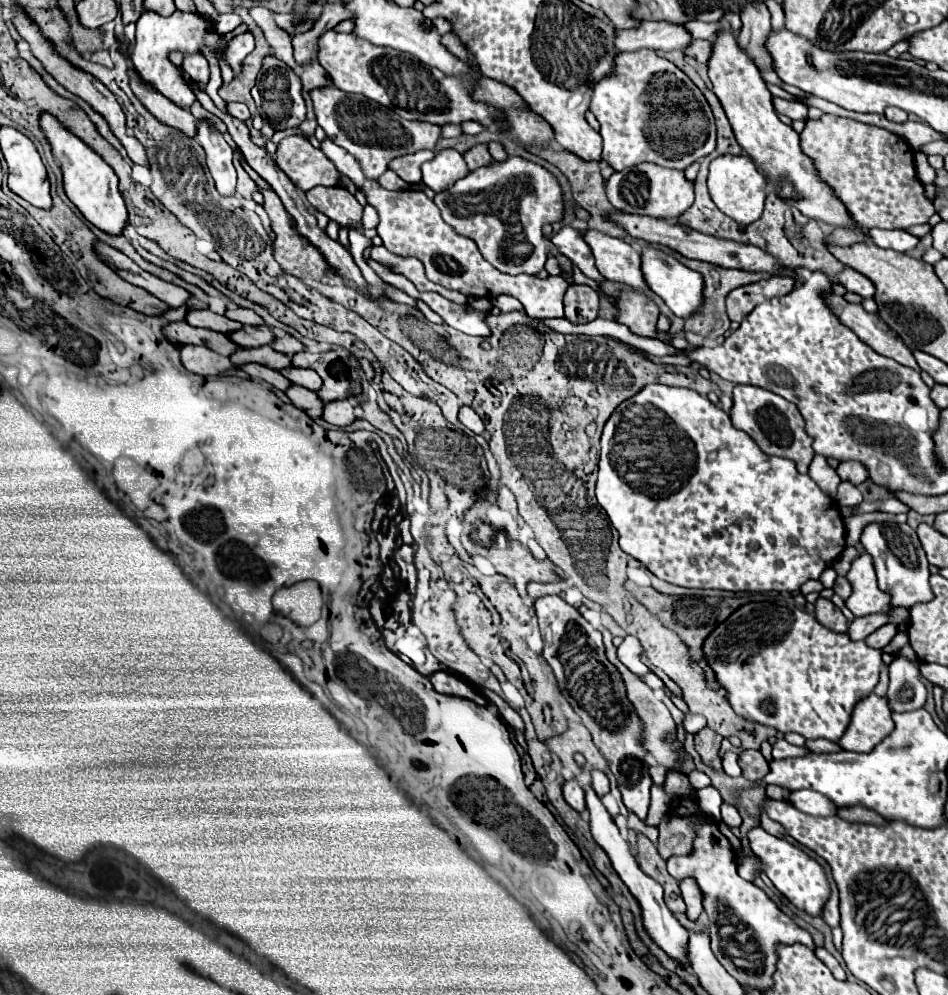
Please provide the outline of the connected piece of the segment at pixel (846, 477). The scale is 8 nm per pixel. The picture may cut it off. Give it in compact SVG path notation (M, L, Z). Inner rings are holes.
M842 462L838 468L836 468L838 476L844 480L844 482L852 482L854 486L862 484L868 474L866 474L866 468L862 464L856 464L856 462Z

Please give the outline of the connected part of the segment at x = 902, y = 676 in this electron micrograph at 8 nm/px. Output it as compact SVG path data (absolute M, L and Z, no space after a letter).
M910 646L896 652L898 658L890 664L888 700L894 712L912 712L926 704L926 688L920 680L916 654Z

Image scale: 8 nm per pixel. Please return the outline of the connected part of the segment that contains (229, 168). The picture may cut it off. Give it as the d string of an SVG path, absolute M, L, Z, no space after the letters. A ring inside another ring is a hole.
M198 120L196 142L206 150L206 164L216 182L220 194L230 196L236 188L236 170L232 164L234 150L224 140L222 132L216 132L206 120Z

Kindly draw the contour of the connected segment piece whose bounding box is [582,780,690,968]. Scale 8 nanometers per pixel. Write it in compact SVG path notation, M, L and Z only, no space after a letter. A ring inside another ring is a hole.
M588 780L582 788L584 788L584 792L586 792L586 808L588 808L588 812L590 812L590 832L592 832L592 838L596 840L598 846L602 846L602 848L608 852L614 870L618 872L618 876L622 878L622 882L630 888L630 892L632 892L632 894L636 896L636 900L640 902L642 918L644 918L644 926L646 926L648 934L654 938L654 942L656 942L668 956L672 956L676 962L680 962L680 964L684 964L684 966L688 968L688 966L690 966L690 964L688 964L688 956L686 956L688 930L676 920L676 916L674 916L674 914L668 910L668 906L664 904L660 884L654 882L652 878L648 878L648 876L642 872L642 868L640 868L636 856L632 854L632 846L630 846L628 840L620 834L620 830L618 830L614 818L610 816L610 812L608 812L606 806L602 804L600 796L598 796L598 794L594 792L594 788L590 786L590 780Z

